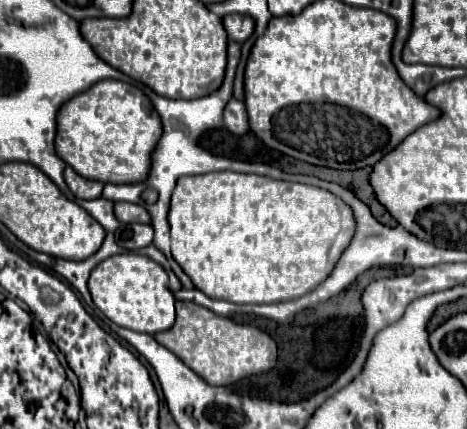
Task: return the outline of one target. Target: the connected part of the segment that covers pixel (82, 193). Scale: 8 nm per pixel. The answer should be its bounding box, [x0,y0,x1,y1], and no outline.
[64,167,104,199]

